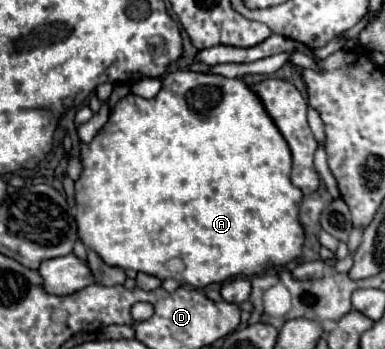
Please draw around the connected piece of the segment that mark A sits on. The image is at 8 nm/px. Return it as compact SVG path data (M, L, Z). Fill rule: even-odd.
M193 71L167 73L163 77L163 89L159 91L157 97L143 99L137 95L127 95L113 107L107 125L97 133L97 137L89 145L81 143L81 163L83 163L83 173L79 181L75 183L79 237L85 243L85 247L99 253L107 265L143 271L159 279L173 277L181 283L187 283L199 289L209 283L223 283L237 275L243 275L243 277L259 275L273 265L275 267L285 265L301 255L301 249L305 243L305 231L299 223L299 205L301 205L303 193L299 187L291 183L291 149L285 137L281 135L281 131L277 129L277 125L273 123L273 119L269 117L269 113L265 111L265 105L259 99L259 95L243 79L227 79L223 75L193 73ZM173 257L183 261L185 265L183 271L173 273L169 271L169 267L157 267L167 263Z

